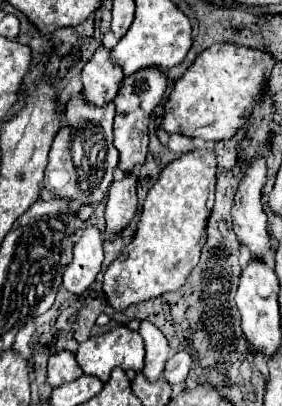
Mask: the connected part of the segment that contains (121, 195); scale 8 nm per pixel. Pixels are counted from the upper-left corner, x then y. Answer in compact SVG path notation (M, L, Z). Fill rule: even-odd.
M124 174L122 178L114 180L114 184L110 186L108 204L106 204L104 238L112 238L116 232L126 228L136 216L136 208L138 208L136 186L138 186L136 174Z

